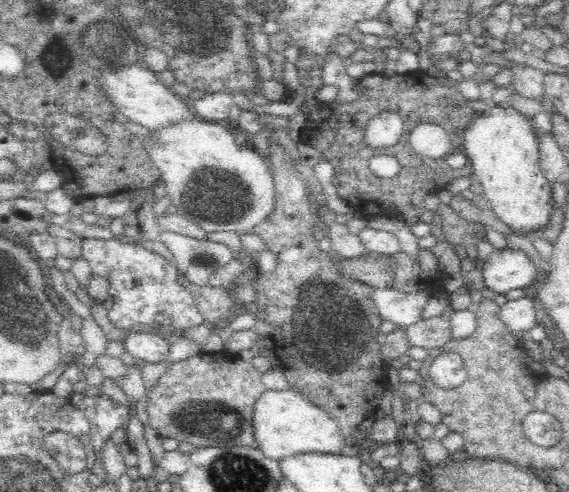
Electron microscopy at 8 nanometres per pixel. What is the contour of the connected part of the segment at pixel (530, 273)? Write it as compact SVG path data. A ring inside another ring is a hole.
M505 247L502 250L494 249L494 252L490 254L490 258L484 263L484 267L480 271L482 272L484 285L496 295L505 295L510 290L530 289L530 285L536 282L541 275L526 253L521 250L510 249L509 247Z

